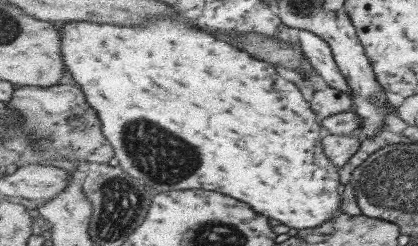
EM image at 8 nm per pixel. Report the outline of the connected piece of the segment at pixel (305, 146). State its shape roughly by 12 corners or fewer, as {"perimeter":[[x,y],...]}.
{"perimeter":[[174,17],[61,24],[115,158],[306,230],[340,174],[272,63]]}

